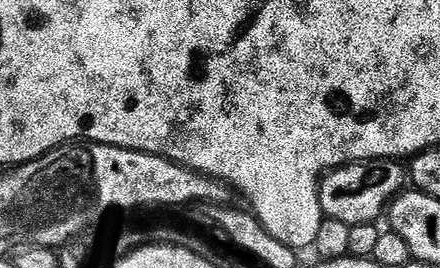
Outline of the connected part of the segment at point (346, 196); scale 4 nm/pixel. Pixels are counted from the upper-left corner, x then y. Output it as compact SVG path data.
M358 160L355 164L346 164L340 168L334 168L319 181L319 201L324 217L337 222L345 222L349 227L362 224L376 223L379 215L388 211L389 205L400 192L409 184L409 172L398 160Z

